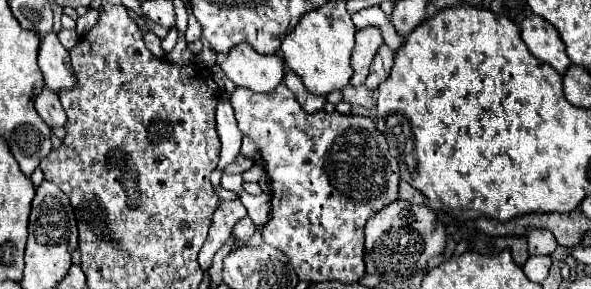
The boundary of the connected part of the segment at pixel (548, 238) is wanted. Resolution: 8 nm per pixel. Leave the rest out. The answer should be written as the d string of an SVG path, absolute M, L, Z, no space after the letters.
M543 228L531 230L531 234L527 234L527 242L529 242L529 254L531 256L551 254L555 250L555 246L557 246L555 236L549 230L543 230Z

